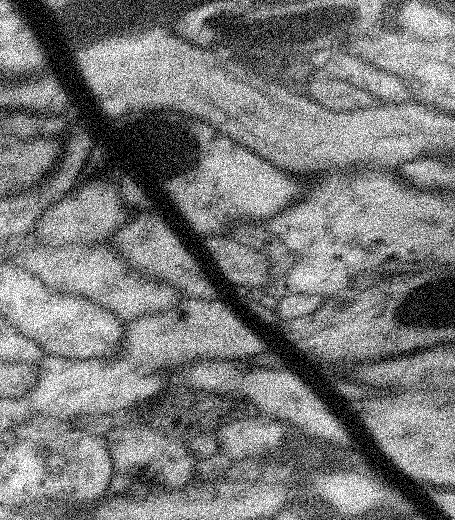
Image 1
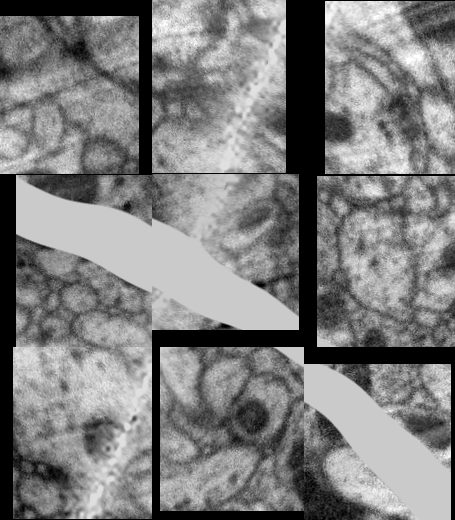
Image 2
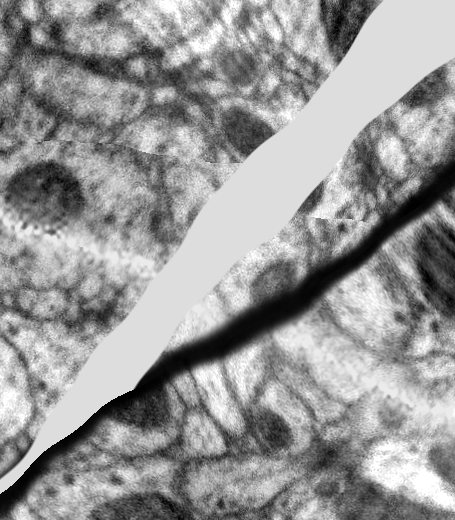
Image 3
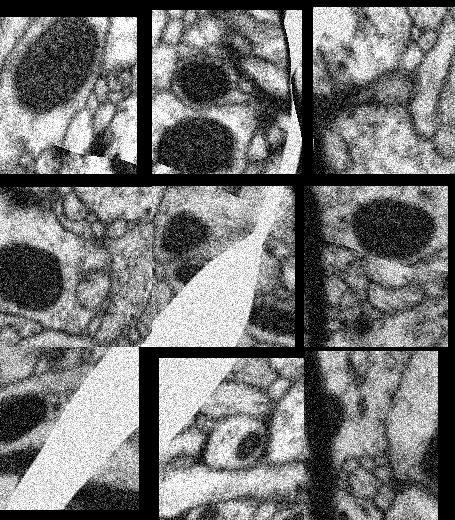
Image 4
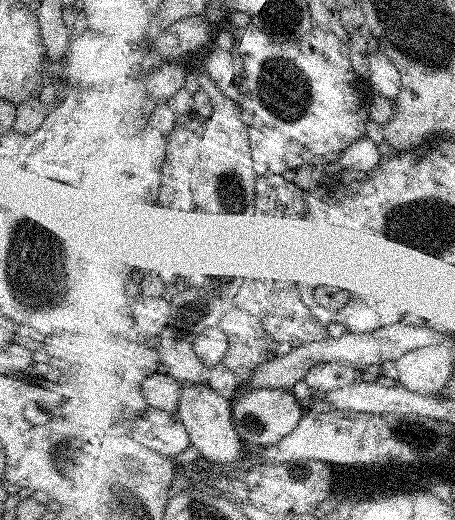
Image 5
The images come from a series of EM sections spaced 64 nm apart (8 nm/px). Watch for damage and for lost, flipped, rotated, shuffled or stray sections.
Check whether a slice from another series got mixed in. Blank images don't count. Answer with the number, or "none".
1

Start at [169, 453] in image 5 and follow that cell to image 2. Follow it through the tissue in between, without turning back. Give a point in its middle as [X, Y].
[171, 445]

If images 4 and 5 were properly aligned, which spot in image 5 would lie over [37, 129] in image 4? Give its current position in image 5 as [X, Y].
[430, 77]

